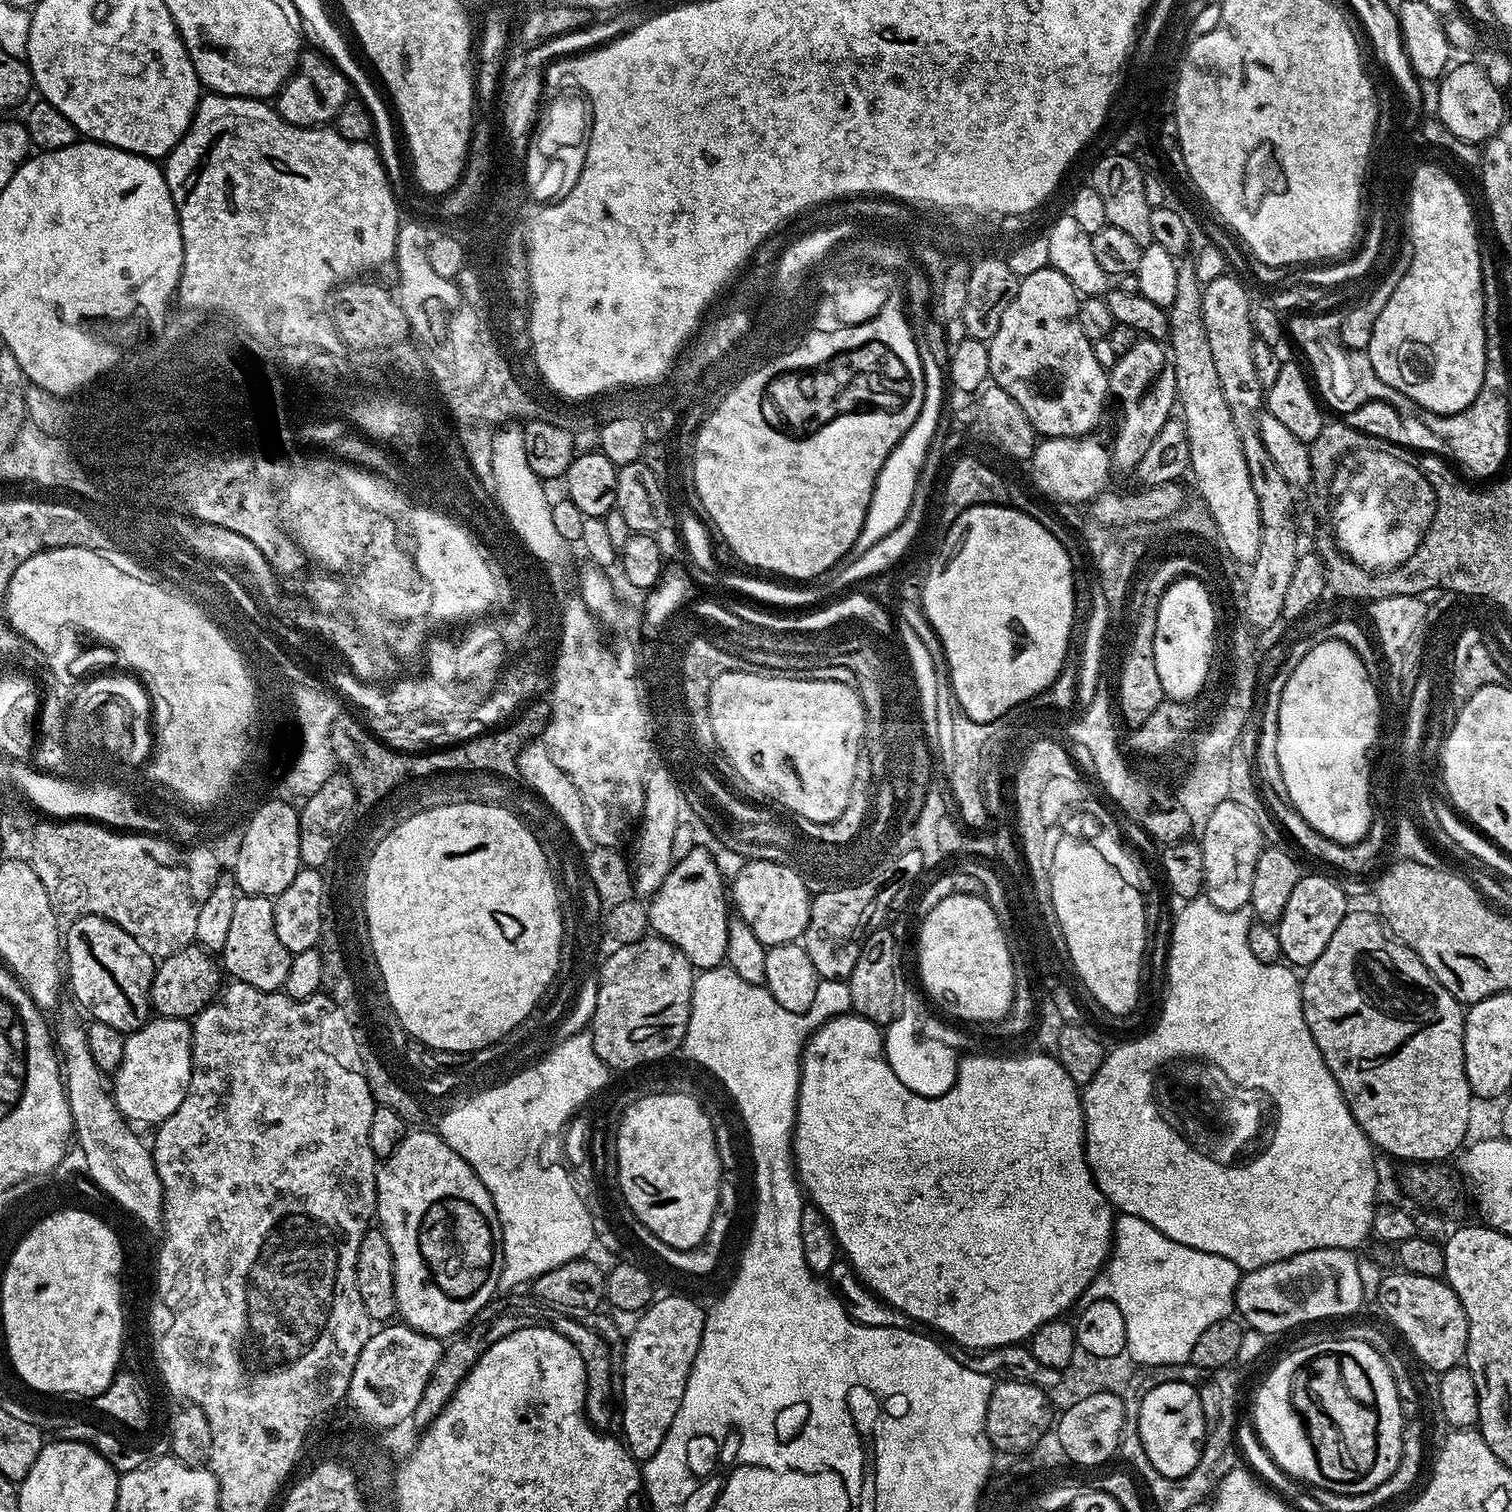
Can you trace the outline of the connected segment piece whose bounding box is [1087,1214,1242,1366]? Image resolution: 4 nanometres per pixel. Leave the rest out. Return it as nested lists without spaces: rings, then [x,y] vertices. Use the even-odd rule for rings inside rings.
[[[1120,1214],[1112,1225],[1112,1251],[1108,1253],[1104,1267],[1090,1282],[1087,1295],[1093,1300],[1114,1302],[1114,1306],[1122,1310],[1122,1318],[1126,1321],[1126,1351],[1136,1366],[1187,1364],[1202,1330],[1214,1326],[1214,1322],[1229,1319],[1237,1311],[1236,1287],[1241,1277],[1242,1269],[1234,1266],[1230,1258],[1182,1246],[1182,1242],[1174,1242],[1166,1238],[1166,1234],[1154,1230],[1150,1222]]]

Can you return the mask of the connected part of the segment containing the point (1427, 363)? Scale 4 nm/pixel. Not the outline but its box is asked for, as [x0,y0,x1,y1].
[1366,163,1488,416]

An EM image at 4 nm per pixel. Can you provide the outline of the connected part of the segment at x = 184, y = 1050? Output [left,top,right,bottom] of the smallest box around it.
[110,1016,192,1126]

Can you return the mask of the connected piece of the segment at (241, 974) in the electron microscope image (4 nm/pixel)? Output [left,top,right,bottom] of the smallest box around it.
[222,895,293,992]

